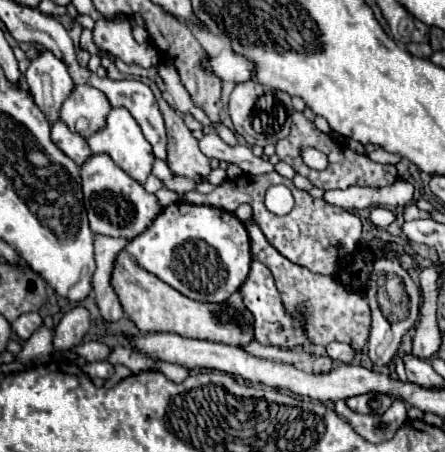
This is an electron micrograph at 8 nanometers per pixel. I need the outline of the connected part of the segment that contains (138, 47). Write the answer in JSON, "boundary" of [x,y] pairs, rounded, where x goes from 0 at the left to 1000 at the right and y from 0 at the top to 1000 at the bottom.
{"boundary":[[[220,44],[211,58],[211,93],[220,106],[243,111],[283,142],[306,142],[333,155],[355,137],[355,111],[337,93],[310,97],[297,84],[292,49]]]}

